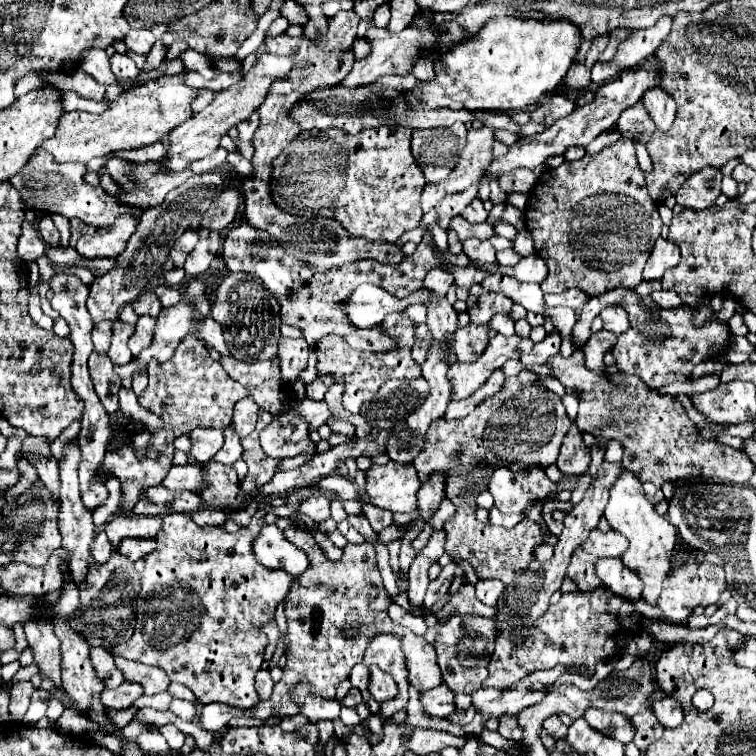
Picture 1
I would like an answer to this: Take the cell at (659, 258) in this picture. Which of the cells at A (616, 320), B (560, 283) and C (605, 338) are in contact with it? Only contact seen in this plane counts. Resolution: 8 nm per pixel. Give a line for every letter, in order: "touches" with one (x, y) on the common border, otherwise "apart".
A: apart
B: touches (647, 258)
C: apart

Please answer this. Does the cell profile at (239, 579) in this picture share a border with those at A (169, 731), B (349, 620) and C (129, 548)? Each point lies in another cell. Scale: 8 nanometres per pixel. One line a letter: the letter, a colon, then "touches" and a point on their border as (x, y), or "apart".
A: apart
B: touches (288, 590)
C: touches (154, 549)

